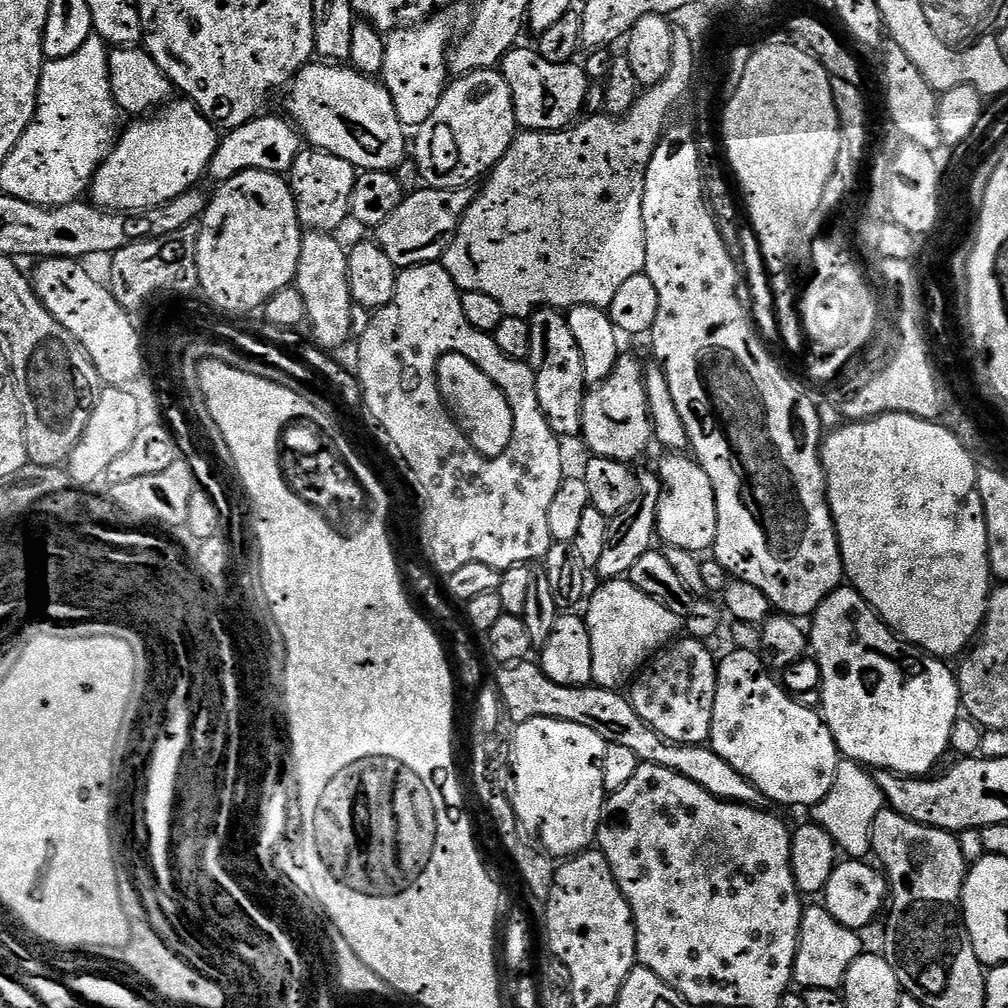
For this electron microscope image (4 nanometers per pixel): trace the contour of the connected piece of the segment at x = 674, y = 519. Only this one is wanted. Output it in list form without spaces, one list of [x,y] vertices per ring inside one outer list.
[[[668,454],[665,457],[665,460],[660,464],[660,468],[658,467],[661,489],[656,510],[657,537],[661,541],[664,539],[668,548],[686,550],[693,554],[707,553],[713,542],[716,541],[716,535],[718,534],[718,506],[714,498],[714,486],[710,486],[710,477],[706,475],[706,470],[702,470],[702,466],[696,463],[691,455]]]

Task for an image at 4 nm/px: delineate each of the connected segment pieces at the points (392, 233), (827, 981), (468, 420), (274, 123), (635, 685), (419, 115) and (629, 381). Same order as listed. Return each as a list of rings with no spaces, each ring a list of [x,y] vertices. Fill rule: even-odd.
[[[420,186],[417,192],[409,191],[404,201],[374,229],[375,243],[394,262],[398,270],[413,268],[419,264],[439,261],[450,246],[466,210],[476,198],[477,189],[472,186],[463,188],[429,188]]]
[[[823,906],[805,907],[800,919],[800,937],[792,967],[793,981],[797,985],[800,983],[801,989],[839,989],[846,978],[846,970],[854,966],[854,958],[862,955],[860,936],[861,933],[857,929],[842,926],[842,922],[838,922],[838,918],[831,916],[827,908]]]
[[[446,354],[436,367],[436,381],[440,396],[452,414],[465,437],[472,444],[472,449],[486,457],[502,454],[512,441],[514,418],[512,407],[504,396],[504,392],[470,358],[462,358],[462,354]]]
[[[261,114],[247,124],[231,129],[228,136],[219,141],[207,175],[213,176],[216,182],[229,180],[239,172],[246,170],[262,170],[263,172],[287,173],[291,169],[296,155],[302,151],[302,137],[291,119],[280,116]]]
[[[680,638],[667,645],[652,657],[650,663],[631,681],[630,699],[638,718],[642,718],[664,740],[675,744],[709,743],[708,735],[712,725],[714,694],[716,693],[717,657],[712,657],[709,645],[702,640]]]
[[[433,18],[412,28],[399,28],[386,40],[386,62],[382,73],[382,83],[387,88],[398,110],[398,118],[405,129],[416,130],[434,114],[444,89],[450,80],[448,70],[448,49],[453,39],[452,28],[444,20]]]
[[[621,354],[603,384],[595,385],[585,395],[582,406],[582,441],[592,456],[633,462],[647,450],[648,443],[653,443],[644,369],[645,365],[639,364],[634,357]]]

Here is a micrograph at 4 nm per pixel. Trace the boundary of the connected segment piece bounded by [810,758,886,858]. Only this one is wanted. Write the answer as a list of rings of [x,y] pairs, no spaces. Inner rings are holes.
[[[841,759],[838,774],[834,774],[834,786],[821,804],[811,809],[811,819],[825,828],[837,849],[848,858],[864,858],[872,850],[874,818],[885,808],[884,795],[876,785],[875,777],[865,765],[855,760]]]

